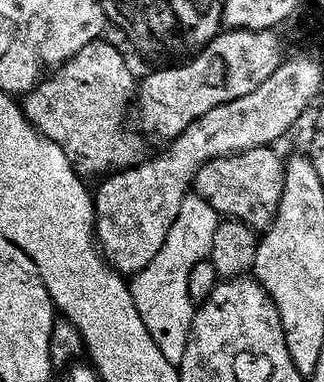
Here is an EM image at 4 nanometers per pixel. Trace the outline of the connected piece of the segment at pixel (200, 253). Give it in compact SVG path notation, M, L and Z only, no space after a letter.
M189 194L182 202L182 210L178 210L178 219L174 221L174 226L170 226L166 246L162 246L158 258L154 258L154 262L150 262L150 266L146 266L146 270L136 273L130 284L134 306L138 310L138 314L142 314L142 322L146 322L146 330L150 330L150 338L154 338L158 350L162 350L162 354L166 354L168 361L177 366L184 360L184 355L188 349L188 340L192 337L194 319L192 271L203 260L205 263L211 257L214 234L218 234L218 226L221 222L220 213L214 210L214 206L210 206L210 202L206 202L201 196Z

